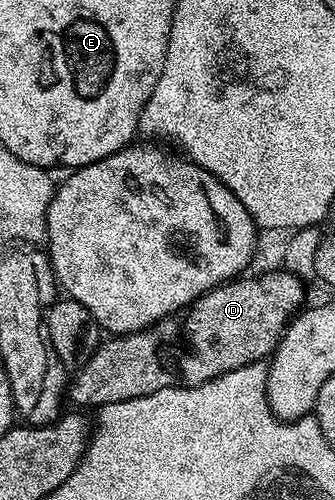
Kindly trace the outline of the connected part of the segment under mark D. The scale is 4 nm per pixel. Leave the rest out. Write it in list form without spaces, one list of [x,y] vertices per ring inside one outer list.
[[[281,269],[256,277],[240,277],[213,287],[190,305],[183,316],[183,325],[177,318],[161,319],[146,330],[134,334],[111,336],[103,340],[94,354],[71,376],[66,387],[66,395],[80,407],[99,409],[105,403],[130,401],[146,397],[158,389],[167,387],[197,387],[222,373],[242,369],[242,365],[261,362],[276,350],[281,335],[284,334],[290,320],[305,306],[305,280],[291,272]]]

